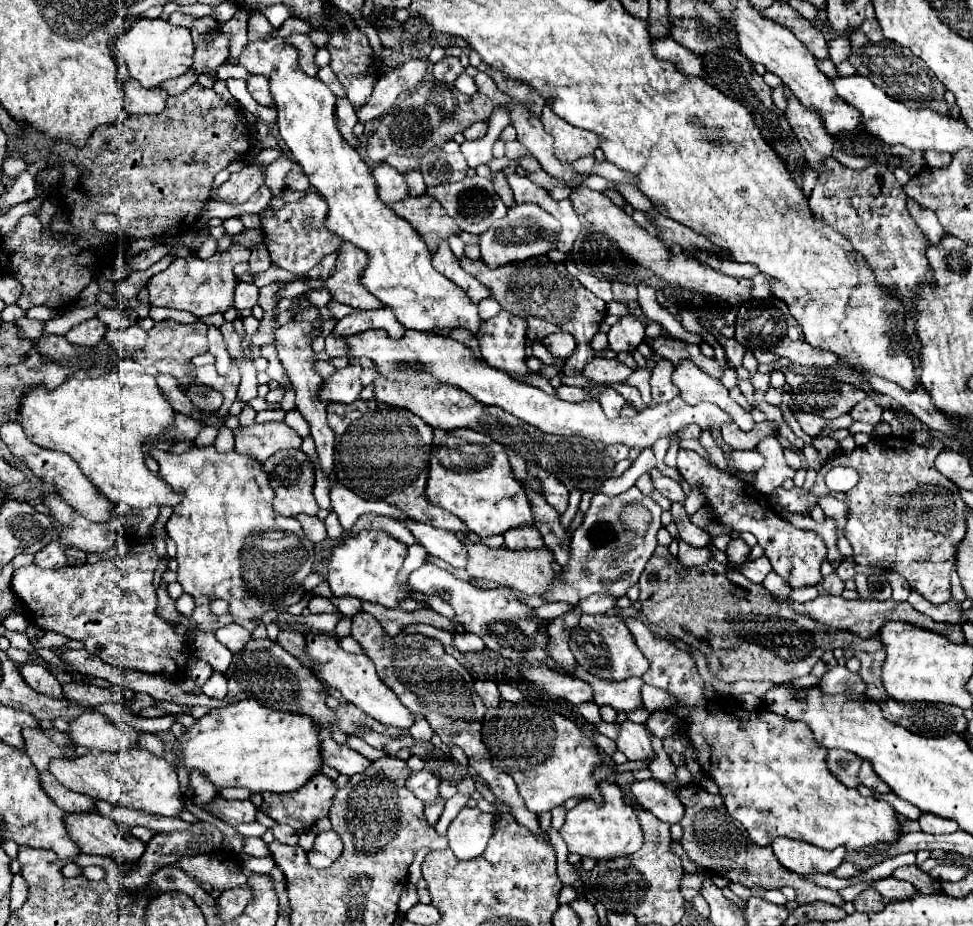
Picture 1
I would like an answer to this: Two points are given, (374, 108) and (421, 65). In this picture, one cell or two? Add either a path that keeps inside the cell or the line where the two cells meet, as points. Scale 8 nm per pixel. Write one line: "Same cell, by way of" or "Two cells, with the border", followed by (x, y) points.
Same cell, by way of (397, 86)

